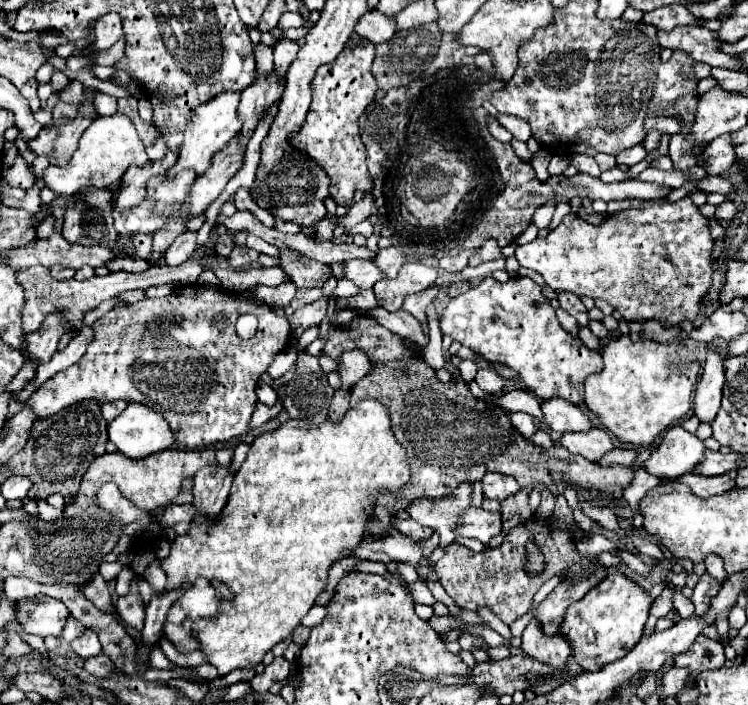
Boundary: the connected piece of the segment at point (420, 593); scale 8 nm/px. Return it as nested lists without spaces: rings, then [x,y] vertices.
[[[415,581],[415,583],[409,583],[409,591],[411,591],[411,597],[415,599],[415,603],[425,603],[425,605],[433,605],[435,599],[431,595],[431,591],[427,589],[427,585],[423,581]]]

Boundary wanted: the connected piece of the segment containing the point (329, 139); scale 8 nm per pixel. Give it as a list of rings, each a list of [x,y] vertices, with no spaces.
[[[363,41],[357,47],[345,47],[333,63],[321,65],[317,69],[317,75],[311,83],[313,101],[307,113],[307,121],[293,139],[299,151],[311,155],[311,159],[315,159],[327,171],[331,179],[331,197],[337,205],[343,207],[353,203],[355,191],[365,193],[373,189],[373,177],[365,163],[365,145],[359,137],[359,117],[373,101],[377,91],[377,81],[371,75],[373,57],[375,45],[371,41]]]

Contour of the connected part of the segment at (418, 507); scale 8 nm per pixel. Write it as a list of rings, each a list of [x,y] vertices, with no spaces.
[[[461,483],[453,493],[439,499],[419,497],[411,501],[405,511],[421,525],[429,525],[435,533],[439,533],[439,547],[447,547],[455,541],[457,533],[453,525],[457,523],[457,517],[471,505],[471,483]]]

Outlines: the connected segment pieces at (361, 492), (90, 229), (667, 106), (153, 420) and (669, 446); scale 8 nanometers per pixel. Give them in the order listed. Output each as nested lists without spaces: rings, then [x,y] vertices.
[[[361,401],[359,405],[351,407],[347,413],[345,413],[345,419],[341,423],[329,423],[325,421],[323,425],[319,425],[317,429],[301,429],[301,427],[295,427],[293,421],[287,421],[283,423],[277,431],[271,431],[271,433],[265,433],[261,437],[257,437],[251,445],[251,451],[247,453],[247,459],[243,461],[235,481],[233,481],[233,487],[231,487],[231,493],[229,493],[229,501],[225,503],[225,509],[221,511],[221,517],[217,517],[217,521],[209,521],[209,517],[201,517],[201,513],[197,513],[193,517],[193,521],[189,523],[189,529],[185,535],[177,535],[173,545],[171,545],[171,553],[161,559],[161,569],[165,571],[167,575],[167,585],[163,591],[157,591],[153,587],[147,587],[147,589],[139,589],[141,597],[143,597],[143,603],[147,605],[151,601],[151,597],[157,597],[161,593],[169,593],[173,589],[189,589],[189,585],[193,585],[199,577],[205,577],[207,581],[219,581],[223,585],[229,587],[231,591],[231,601],[219,597],[219,611],[215,617],[211,619],[197,619],[191,627],[191,633],[193,637],[197,637],[199,641],[199,649],[203,651],[205,655],[205,661],[209,665],[213,665],[217,669],[217,677],[225,677],[227,673],[231,673],[233,669],[255,669],[255,665],[259,665],[263,661],[263,655],[273,647],[277,645],[279,641],[291,637],[291,633],[295,631],[295,627],[301,623],[301,619],[305,617],[305,613],[311,609],[315,597],[323,591],[327,585],[328,571],[331,565],[341,557],[341,551],[345,547],[355,547],[359,541],[361,541],[361,531],[367,523],[367,519],[363,517],[363,511],[369,509],[369,495],[377,497],[379,493],[387,491],[387,493],[395,493],[399,491],[405,483],[409,481],[409,461],[407,461],[407,453],[405,449],[395,441],[393,433],[391,433],[391,421],[389,421],[389,413],[383,405],[379,405],[377,401]]]
[[[85,189],[83,195],[85,197],[77,203],[77,207],[65,211],[63,237],[71,245],[109,245],[109,249],[113,249],[113,241],[117,241],[117,231],[111,217],[113,193],[109,189]]]
[[[683,51],[673,53],[673,57],[667,63],[661,63],[659,73],[657,73],[659,77],[655,83],[655,93],[649,103],[651,117],[679,113],[683,117],[681,133],[685,133],[689,129],[697,103],[699,103],[699,97],[695,95],[697,81],[679,77],[681,65],[691,65],[691,63],[693,63],[693,59]]]
[[[129,403],[127,409],[109,423],[109,441],[113,441],[123,455],[143,459],[173,447],[175,435],[161,413],[145,405]]]
[[[675,425],[667,429],[661,445],[645,461],[645,471],[651,475],[665,475],[669,479],[693,473],[693,469],[703,459],[705,445],[693,433],[687,433],[683,427]]]

